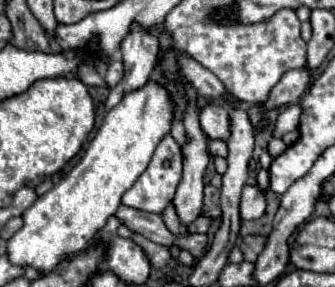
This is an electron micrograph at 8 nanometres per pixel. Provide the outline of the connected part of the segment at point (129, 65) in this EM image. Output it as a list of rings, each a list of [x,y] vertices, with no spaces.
[[[133,26],[129,36],[121,44],[123,54],[123,66],[125,74],[121,82],[111,88],[107,100],[105,100],[105,112],[115,108],[121,98],[133,90],[139,90],[149,80],[149,74],[153,72],[153,66],[157,64],[159,56],[159,40],[149,30],[143,30],[139,26]]]

